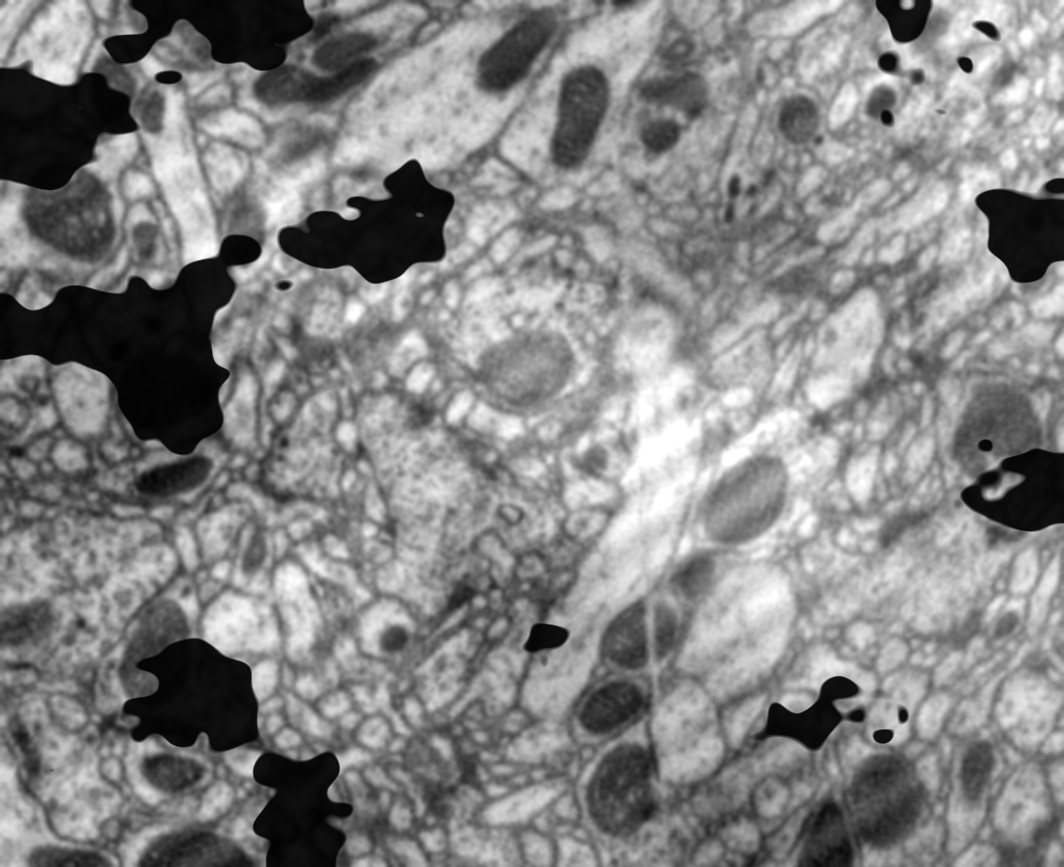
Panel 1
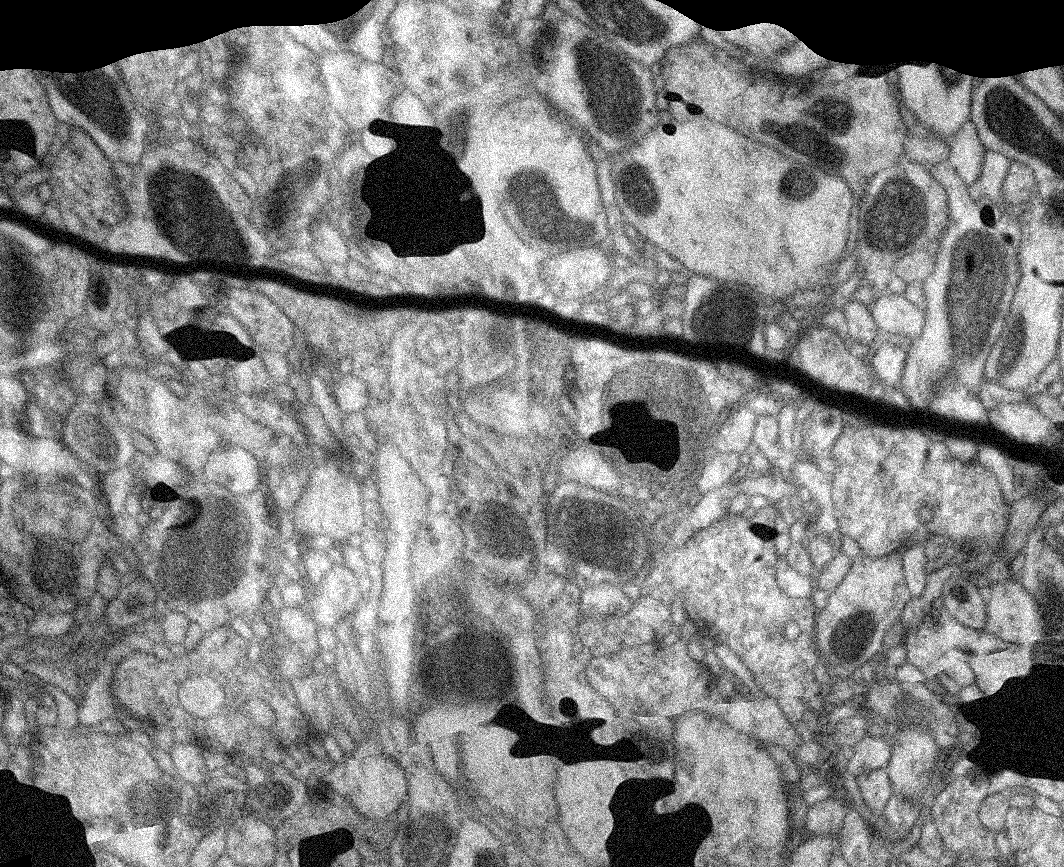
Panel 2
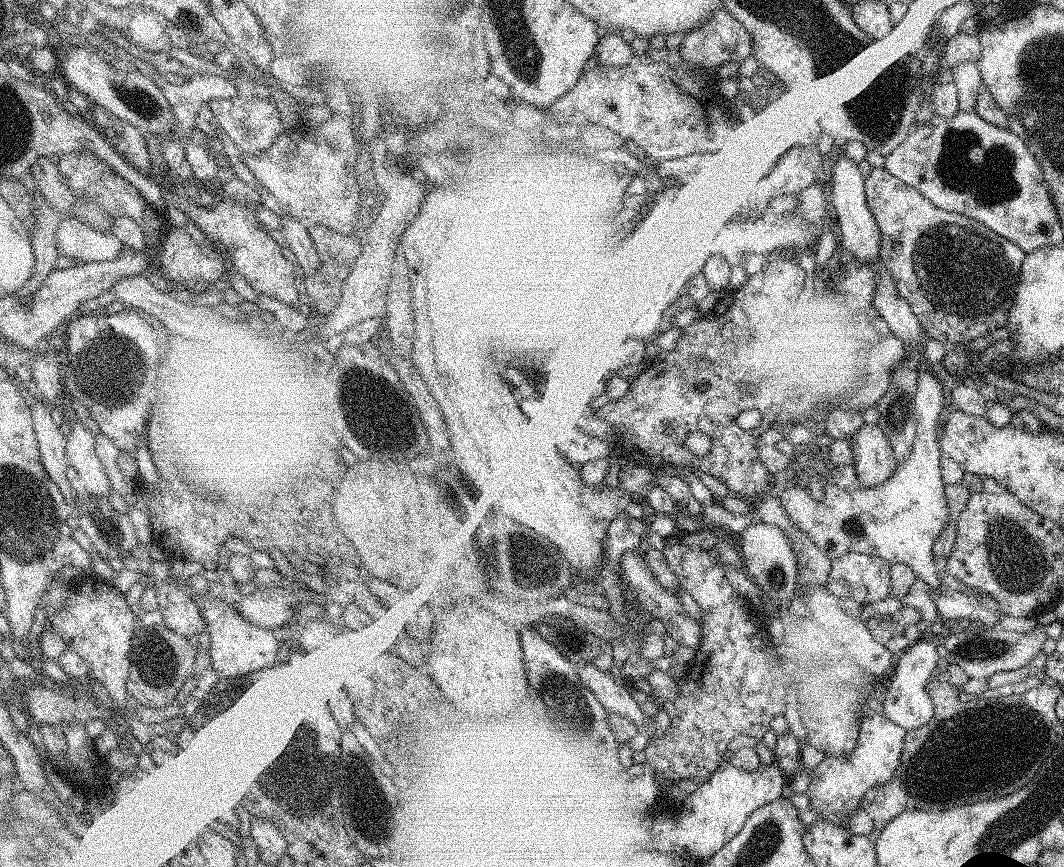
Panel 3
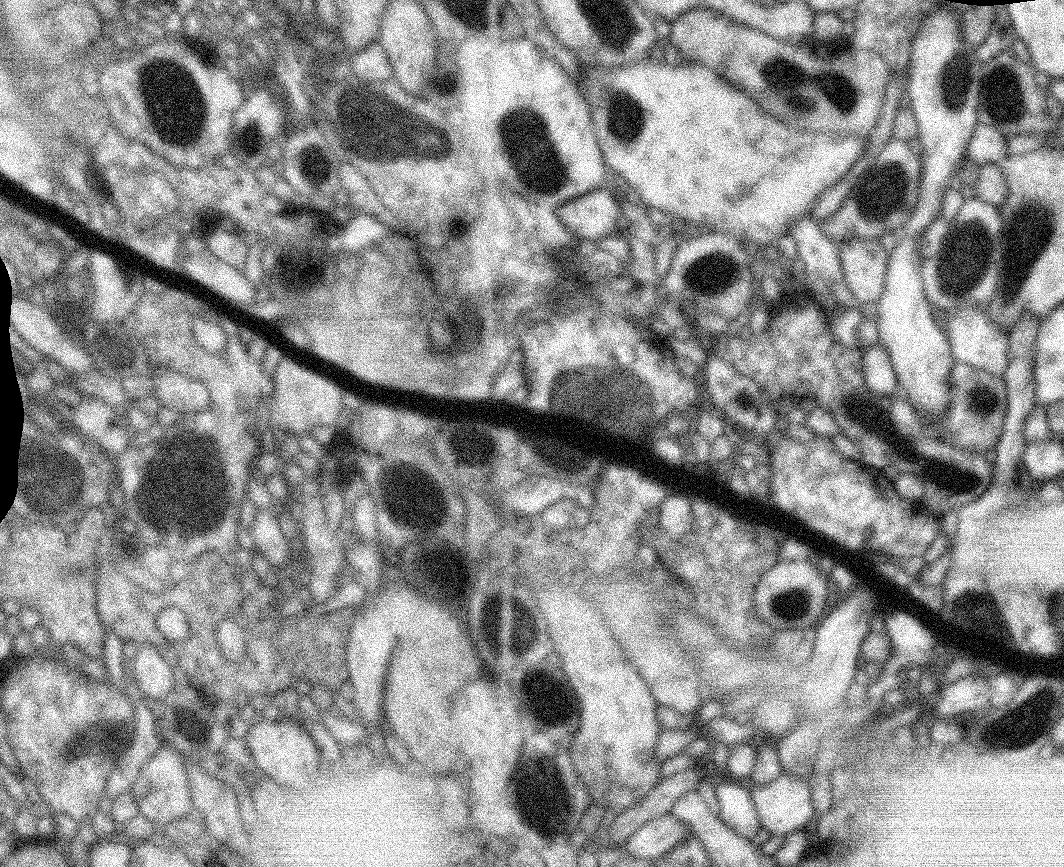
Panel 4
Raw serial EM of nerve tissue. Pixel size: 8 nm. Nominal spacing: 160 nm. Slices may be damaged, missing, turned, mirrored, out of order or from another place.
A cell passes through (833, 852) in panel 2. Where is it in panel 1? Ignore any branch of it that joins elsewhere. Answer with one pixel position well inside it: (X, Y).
(536, 851)

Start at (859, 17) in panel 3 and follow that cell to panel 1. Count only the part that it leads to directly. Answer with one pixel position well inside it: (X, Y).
(224, 167)

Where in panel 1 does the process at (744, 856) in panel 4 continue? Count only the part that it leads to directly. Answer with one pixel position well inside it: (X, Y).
(517, 809)

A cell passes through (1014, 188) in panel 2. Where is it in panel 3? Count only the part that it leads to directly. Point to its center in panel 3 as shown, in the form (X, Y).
(961, 49)

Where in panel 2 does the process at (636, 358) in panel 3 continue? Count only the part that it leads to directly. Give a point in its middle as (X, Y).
(735, 435)

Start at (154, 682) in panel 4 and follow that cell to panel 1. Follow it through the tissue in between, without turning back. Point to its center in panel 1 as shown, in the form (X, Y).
(1027, 567)

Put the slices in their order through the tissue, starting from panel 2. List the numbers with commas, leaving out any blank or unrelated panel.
2, 4, 1, 3

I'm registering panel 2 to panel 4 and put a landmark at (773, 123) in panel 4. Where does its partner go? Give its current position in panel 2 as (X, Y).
(771, 158)

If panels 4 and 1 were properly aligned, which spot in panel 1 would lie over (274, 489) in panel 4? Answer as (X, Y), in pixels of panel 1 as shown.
(896, 437)

